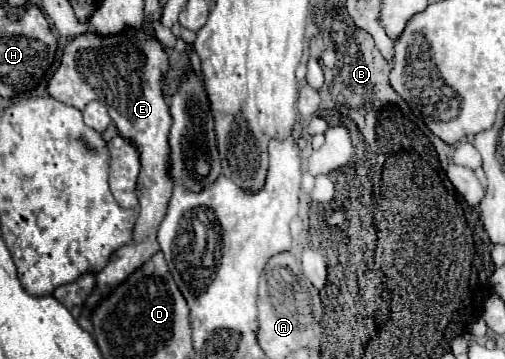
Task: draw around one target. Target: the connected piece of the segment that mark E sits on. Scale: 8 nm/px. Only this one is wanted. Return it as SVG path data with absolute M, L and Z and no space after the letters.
M127 29L121 35L113 37L97 37L93 33L75 37L71 43L65 45L61 53L61 63L51 75L47 83L47 93L75 109L83 109L89 101L101 101L119 129L123 139L131 139L135 147L139 147L141 171L137 179L137 199L139 199L139 217L133 227L133 241L117 251L111 253L109 263L105 269L95 273L95 289L87 297L85 307L89 311L95 309L95 303L109 295L127 275L135 273L151 255L159 251L157 243L157 229L165 217L167 203L171 199L173 181L167 175L167 159L169 159L169 145L167 133L171 127L169 107L161 93L161 79L167 71L167 53L163 45L151 37L147 39L145 31Z

